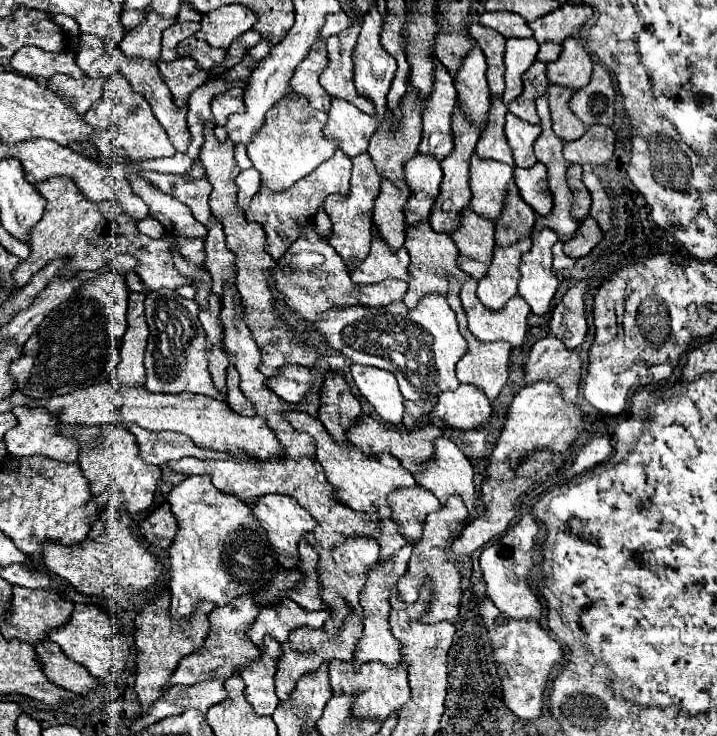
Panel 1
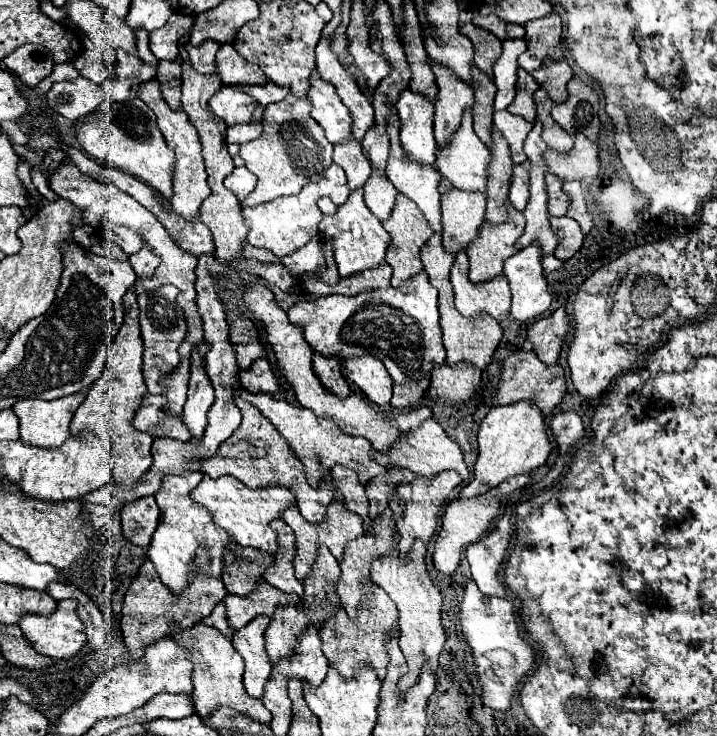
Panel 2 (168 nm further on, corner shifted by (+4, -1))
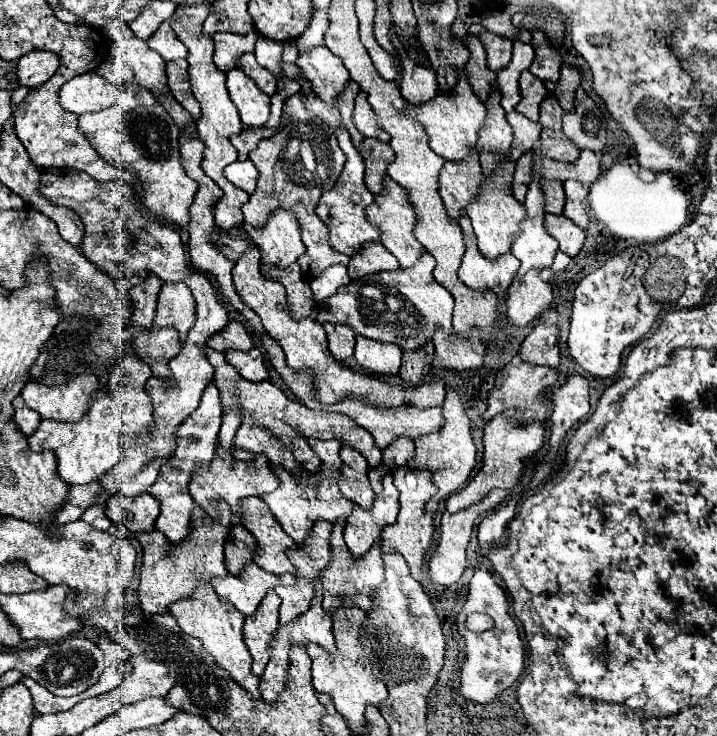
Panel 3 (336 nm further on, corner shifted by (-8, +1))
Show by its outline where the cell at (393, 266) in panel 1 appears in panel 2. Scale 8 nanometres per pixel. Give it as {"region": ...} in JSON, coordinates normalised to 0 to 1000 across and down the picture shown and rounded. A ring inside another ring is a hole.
{"region":[[[502,255],[494,258],[480,277],[471,280],[466,293],[452,293],[444,304],[444,313],[463,332],[474,375],[488,375],[536,356],[536,345],[541,337],[541,315],[533,310],[530,299],[510,283]]]}

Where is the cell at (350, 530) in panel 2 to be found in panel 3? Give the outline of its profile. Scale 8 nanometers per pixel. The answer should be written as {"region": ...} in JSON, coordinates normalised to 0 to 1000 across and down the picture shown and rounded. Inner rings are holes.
{"region":[[[432,598],[432,606],[449,622],[449,639],[441,644],[430,644],[435,652],[441,652],[441,660],[438,658],[413,658],[407,644],[402,644],[396,636],[385,636],[377,630],[377,636],[391,649],[391,660],[379,671],[363,674],[382,696],[385,707],[391,707],[396,723],[404,731],[410,731],[410,736],[416,742],[424,742],[424,734],[435,726],[435,717],[444,707],[469,709],[474,704],[485,704],[494,696],[494,690],[499,690],[494,682],[480,677],[480,671],[474,668],[474,609],[477,609],[477,603],[471,598],[457,598],[457,601]]]}

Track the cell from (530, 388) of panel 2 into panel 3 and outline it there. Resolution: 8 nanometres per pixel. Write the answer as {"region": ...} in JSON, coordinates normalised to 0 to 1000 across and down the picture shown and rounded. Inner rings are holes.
{"region":[[[722,484],[714,486],[711,495],[706,495],[695,511],[692,511],[692,522],[683,530],[683,541],[681,541],[681,557],[675,560],[675,571],[681,573],[683,568],[689,568],[692,563],[700,563],[711,554],[728,554],[731,557],[731,571],[762,571],[764,563],[764,549],[759,549],[756,535],[775,524],[781,516],[781,505],[775,500],[764,500],[764,497],[748,497],[748,495],[736,495],[731,489],[725,489]]]}

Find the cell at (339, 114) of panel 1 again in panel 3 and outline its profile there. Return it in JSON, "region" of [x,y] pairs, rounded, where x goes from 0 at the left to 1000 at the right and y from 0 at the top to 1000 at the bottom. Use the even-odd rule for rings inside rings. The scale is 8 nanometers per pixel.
{"region":[[[441,63],[418,71],[413,87],[421,92],[424,103],[435,111],[435,122],[449,139],[469,144],[469,133],[488,111],[488,101],[477,82],[466,76],[455,63]]]}

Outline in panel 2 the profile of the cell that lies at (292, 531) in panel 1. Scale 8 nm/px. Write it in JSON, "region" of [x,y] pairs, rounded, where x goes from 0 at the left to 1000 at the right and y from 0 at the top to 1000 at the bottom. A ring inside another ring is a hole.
{"region":[[[285,644],[282,655],[265,668],[265,677],[282,685],[296,698],[296,707],[310,720],[315,720],[324,734],[329,734],[335,742],[351,742],[360,747],[374,747],[374,731],[385,731],[385,723],[377,720],[377,707],[391,704],[396,690],[413,688],[407,668],[396,666],[393,660],[371,660],[349,666],[326,647],[293,649],[290,644]]]}

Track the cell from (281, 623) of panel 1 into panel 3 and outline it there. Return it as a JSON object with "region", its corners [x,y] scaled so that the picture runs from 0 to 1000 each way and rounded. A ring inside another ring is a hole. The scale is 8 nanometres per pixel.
{"region":[[[346,766],[340,772],[338,783],[315,783],[296,788],[296,796],[310,818],[324,821],[332,832],[340,837],[351,837],[374,802],[382,796],[402,796],[413,793],[414,787],[407,780],[385,783],[377,777],[368,777],[360,766]]]}

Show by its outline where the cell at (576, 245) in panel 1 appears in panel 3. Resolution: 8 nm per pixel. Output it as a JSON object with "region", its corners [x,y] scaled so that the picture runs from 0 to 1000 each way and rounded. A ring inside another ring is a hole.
{"region":[[[762,291],[759,307],[767,315],[767,321],[775,321],[784,342],[789,342],[798,351],[809,342],[817,326],[817,313],[798,304],[798,299],[792,299],[789,293],[775,293],[775,291]]]}

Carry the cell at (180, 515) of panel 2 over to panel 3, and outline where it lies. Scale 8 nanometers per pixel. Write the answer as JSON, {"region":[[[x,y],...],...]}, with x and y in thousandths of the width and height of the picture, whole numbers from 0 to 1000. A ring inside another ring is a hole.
{"region":[[[293,516],[282,541],[279,541],[279,552],[257,571],[257,576],[248,584],[248,609],[245,609],[240,625],[234,625],[223,636],[223,647],[220,647],[218,658],[212,663],[206,663],[206,671],[220,677],[226,685],[226,696],[218,707],[218,720],[229,723],[229,728],[234,731],[237,739],[251,739],[265,723],[265,704],[268,704],[268,696],[273,690],[273,682],[268,679],[262,660],[268,652],[268,641],[273,641],[273,630],[276,628],[293,630],[293,625],[298,620],[301,601],[304,601],[307,573],[310,573],[307,535],[304,535],[298,516]]]}

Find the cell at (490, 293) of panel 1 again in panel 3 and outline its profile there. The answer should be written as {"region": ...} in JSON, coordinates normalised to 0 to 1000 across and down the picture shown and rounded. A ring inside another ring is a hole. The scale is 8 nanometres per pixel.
{"region":[[[703,220],[695,231],[689,231],[686,245],[678,242],[675,255],[664,274],[653,280],[653,293],[661,307],[661,318],[667,323],[667,337],[675,351],[692,353],[695,348],[711,342],[714,326],[725,318],[725,304],[734,299],[734,283],[714,266],[714,245],[717,245],[717,220]]]}

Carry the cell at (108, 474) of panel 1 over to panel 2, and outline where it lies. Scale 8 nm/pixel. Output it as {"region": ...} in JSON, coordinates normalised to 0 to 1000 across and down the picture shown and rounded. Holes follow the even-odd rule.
{"region":[[[179,394],[173,399],[173,438],[151,470],[151,492],[146,495],[145,505],[139,514],[128,522],[120,543],[109,552],[98,587],[112,590],[114,584],[128,584],[139,592],[151,614],[156,614],[156,622],[162,628],[159,633],[159,652],[167,655],[173,663],[190,660],[190,655],[206,641],[212,630],[212,592],[190,584],[184,579],[187,563],[198,549],[198,541],[204,535],[201,514],[198,514],[198,459],[195,459],[195,440],[192,440],[192,410],[190,399]]]}

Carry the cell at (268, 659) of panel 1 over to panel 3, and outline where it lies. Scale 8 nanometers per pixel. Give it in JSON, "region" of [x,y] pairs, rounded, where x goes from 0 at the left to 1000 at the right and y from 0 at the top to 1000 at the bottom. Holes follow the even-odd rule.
{"region":[[[379,802],[365,815],[363,829],[357,829],[349,840],[343,840],[340,848],[340,872],[354,894],[351,913],[360,921],[365,918],[368,905],[377,897],[377,872],[388,853],[388,826],[391,826],[391,813]]]}

